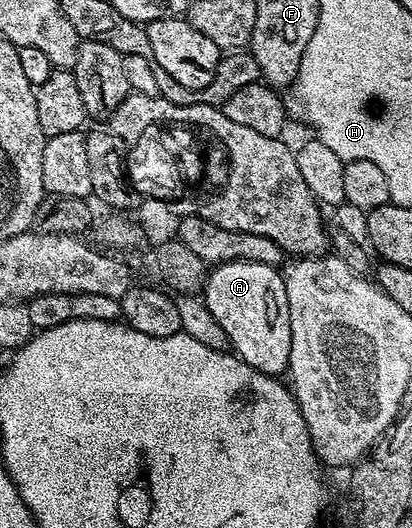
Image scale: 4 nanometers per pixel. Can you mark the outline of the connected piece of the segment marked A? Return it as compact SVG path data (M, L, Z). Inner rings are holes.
M246 261L223 263L212 266L208 270L203 290L203 300L207 311L211 311L211 315L215 315L223 331L227 331L232 352L260 373L270 375L284 374L289 368L291 359L291 315L287 307L287 287L284 276L277 272L274 266L263 263L247 263Z

